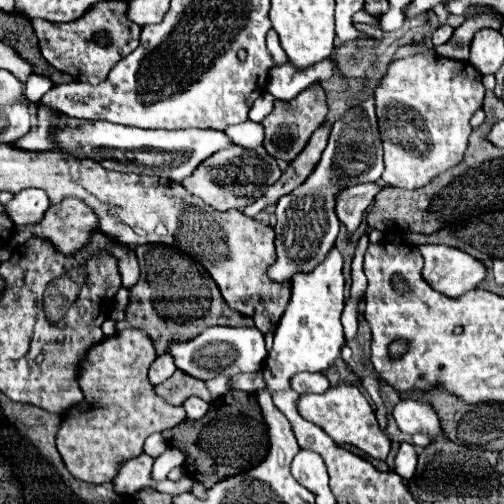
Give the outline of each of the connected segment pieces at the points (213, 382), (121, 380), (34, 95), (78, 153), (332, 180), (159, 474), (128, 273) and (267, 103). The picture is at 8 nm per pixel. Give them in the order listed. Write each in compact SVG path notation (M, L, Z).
M215 376L211 380L205 380L205 386L215 398L219 398L219 396L225 396L227 392L231 392L231 384L229 382L231 382L229 376Z
M123 330L121 334L103 338L101 344L89 350L87 362L83 364L83 370L79 374L79 384L85 394L85 400L77 406L75 412L71 414L67 412L63 416L61 430L57 432L57 450L61 452L67 470L75 478L83 482L93 482L93 484L113 482L121 464L143 452L143 442L149 434L161 432L165 428L173 428L185 420L185 410L181 406L171 406L153 392L147 372L155 358L157 356L153 350L153 342L141 330Z
M33 72L33 74L27 78L27 84L25 84L27 98L29 98L31 102L39 102L39 100L41 100L41 96L43 96L51 86L53 86L51 78L41 76L41 74L35 74L35 72Z
M55 116L55 120L63 124L63 130L55 132L55 140L59 140L59 152L75 156L77 160L91 158L105 170L163 176L175 182L183 182L183 178L191 176L197 166L215 152L233 146L233 140L223 130L213 128L141 130L103 120L95 120L95 124L83 124L83 120L71 120L69 116Z
M367 98L349 108L333 126L329 144L315 166L313 174L291 194L277 202L275 250L277 260L267 268L267 276L275 282L291 282L295 272L311 272L317 268L327 252L335 246L341 222L335 216L335 196L341 188L361 182L377 182L383 176L383 148L375 116L375 100Z
M167 448L159 458L155 458L155 464L153 464L153 472L151 472L151 478L155 482L161 482L167 478L167 474L175 468L175 466L181 466L185 460L183 452L175 450L175 448Z
M127 246L111 248L111 252L119 260L119 272L121 272L121 278L123 278L123 288L129 290L139 280L139 264L137 264L137 258L135 258L133 250L127 248Z
M265 92L263 96L259 96L259 98L255 100L255 104L253 104L251 112L249 112L249 120L253 120L253 122L263 122L263 118L265 118L267 114L271 114L273 104L275 104L275 98L273 98L269 92Z

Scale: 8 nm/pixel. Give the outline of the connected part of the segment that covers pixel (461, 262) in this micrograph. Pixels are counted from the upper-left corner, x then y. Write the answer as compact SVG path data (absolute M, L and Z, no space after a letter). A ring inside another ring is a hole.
M439 244L415 246L425 260L423 278L437 292L457 298L473 288L487 276L483 264L463 250Z

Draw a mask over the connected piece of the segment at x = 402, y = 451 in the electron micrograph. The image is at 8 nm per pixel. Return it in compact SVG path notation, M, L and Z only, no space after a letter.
M403 442L395 456L395 472L405 480L405 484L409 484L409 480L415 474L415 468L417 468L417 452L413 444Z

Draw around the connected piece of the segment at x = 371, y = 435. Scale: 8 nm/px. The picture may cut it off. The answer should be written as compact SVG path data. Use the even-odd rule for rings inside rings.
M339 384L335 388L329 388L325 394L303 394L297 406L299 406L299 414L305 420L321 426L337 444L353 444L377 460L387 458L391 442L385 436L385 432L379 428L375 410L371 408L369 400L359 392L357 386Z

